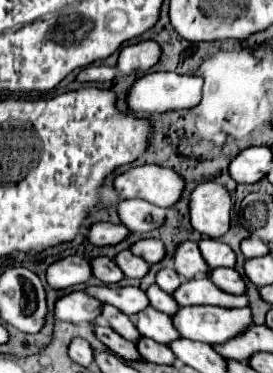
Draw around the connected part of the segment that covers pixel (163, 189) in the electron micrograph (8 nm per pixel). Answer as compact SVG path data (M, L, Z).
M140 165L114 177L114 189L122 199L144 199L158 207L172 207L184 189L184 181L172 169Z

